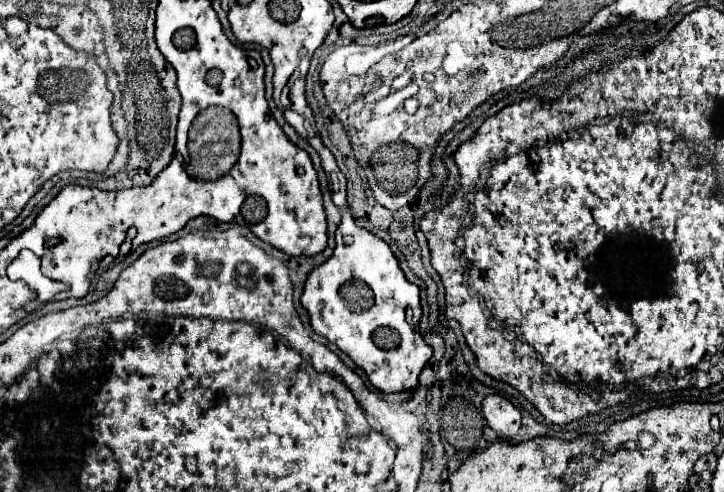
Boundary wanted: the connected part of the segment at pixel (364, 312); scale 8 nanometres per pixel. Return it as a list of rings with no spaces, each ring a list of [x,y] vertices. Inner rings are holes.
[[[299,78],[299,92],[289,92],[289,98],[293,102],[293,110],[283,112],[287,114],[287,122],[295,126],[299,136],[303,136],[319,152],[323,170],[327,176],[335,172],[341,188],[341,194],[333,194],[333,202],[341,210],[341,224],[335,232],[335,252],[327,262],[309,274],[301,296],[301,304],[309,310],[311,316],[311,328],[333,342],[359,368],[363,368],[369,382],[377,390],[385,394],[415,390],[419,386],[419,374],[433,354],[431,346],[425,344],[425,340],[419,336],[419,288],[407,282],[387,242],[373,236],[365,228],[355,226],[345,202],[345,176],[339,172],[333,154],[321,144],[317,136],[315,116],[305,96],[303,78]]]

